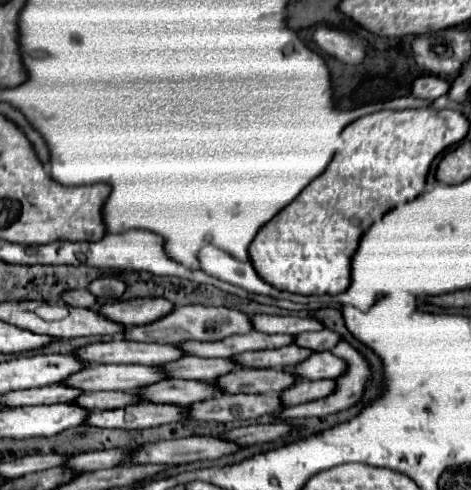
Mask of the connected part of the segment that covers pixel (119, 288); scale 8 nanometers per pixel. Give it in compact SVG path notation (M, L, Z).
M97 278L93 280L87 290L99 300L99 302L107 302L109 298L119 298L125 292L125 284L117 278Z

